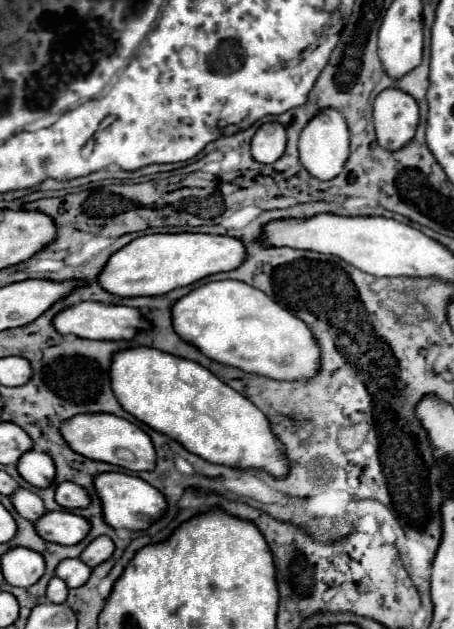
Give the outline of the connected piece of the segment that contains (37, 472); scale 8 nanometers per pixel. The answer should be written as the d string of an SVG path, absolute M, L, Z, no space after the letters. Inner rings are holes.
M25 452L21 456L21 460L17 462L19 474L35 488L49 488L53 486L55 480L55 466L53 460L49 458L49 454L45 452Z

